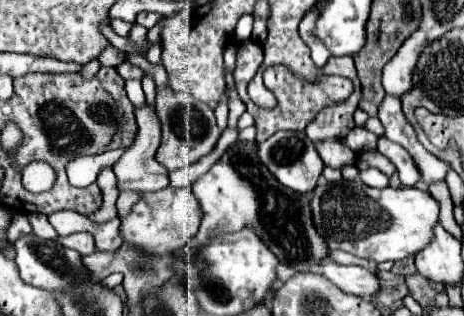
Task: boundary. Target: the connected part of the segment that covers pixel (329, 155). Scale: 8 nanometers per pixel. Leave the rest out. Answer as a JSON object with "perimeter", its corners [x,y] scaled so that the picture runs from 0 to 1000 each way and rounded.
{"perimeter":[[[696,443],[696,449],[683,449],[679,468],[683,468],[692,506],[700,513],[700,525],[713,525],[726,538],[739,538],[739,525],[765,519],[765,506],[769,506],[765,481],[731,443]]]}

